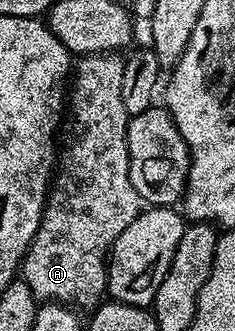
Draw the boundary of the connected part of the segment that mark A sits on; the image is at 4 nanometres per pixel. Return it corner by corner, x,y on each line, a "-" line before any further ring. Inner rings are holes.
97,52
95,54
84,54
79,57
74,68
74,75
70,80
70,95
66,100
66,119
62,124
64,132
64,144
59,145
58,159
54,165
54,175
48,189
48,199
44,202
44,213
40,219
36,233
34,234
28,252
22,261
22,279
26,286
30,286
33,296
40,302
55,302
75,306
77,309
88,308
92,310
101,303
108,286
108,269
106,261
112,244
134,222
134,218
142,211
142,201
138,190
134,190
134,182
130,182
130,158
128,157
128,121
130,119
126,106
122,106
122,70
124,69
124,56
115,52

